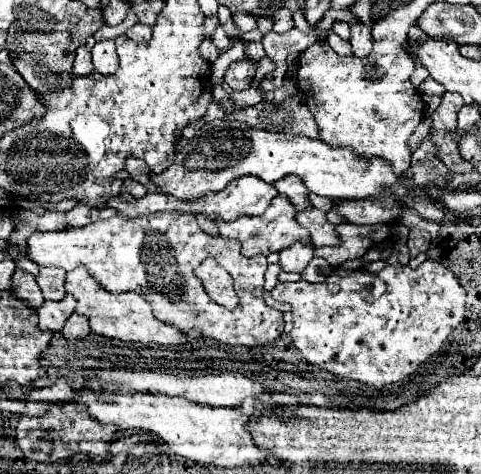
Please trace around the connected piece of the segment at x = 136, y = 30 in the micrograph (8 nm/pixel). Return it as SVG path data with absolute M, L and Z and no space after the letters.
M134 25L126 31L126 37L132 39L132 41L150 41L152 37L152 27L146 27L146 25Z

